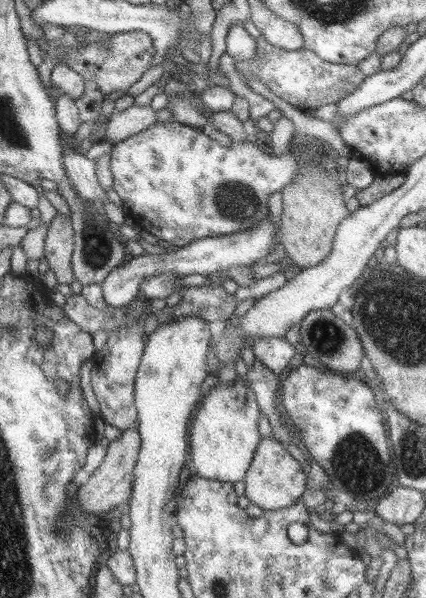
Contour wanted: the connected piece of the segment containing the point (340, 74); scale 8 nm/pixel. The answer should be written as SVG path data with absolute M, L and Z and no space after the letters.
M261 36L255 39L253 59L239 63L238 71L244 76L257 76L257 80L277 99L283 99L289 105L303 109L316 109L321 105L337 103L339 99L343 99L345 95L349 95L351 91L357 89L364 78L356 64L327 63L305 48L285 51L269 45Z

